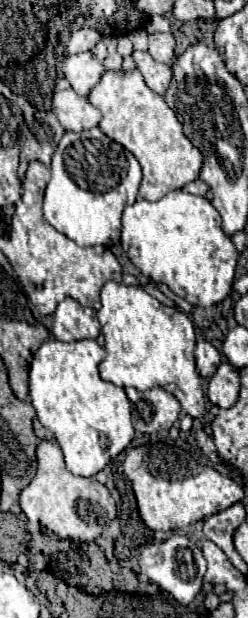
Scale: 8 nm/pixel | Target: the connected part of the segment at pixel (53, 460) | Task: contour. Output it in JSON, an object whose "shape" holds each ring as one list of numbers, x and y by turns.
{"shape":[[42,441,36,449,38,471,28,487,20,493,20,507,30,521,38,521,54,531,60,539,94,541,102,535,104,527,116,517,116,503,108,489,96,479,76,477,64,465,62,449,56,441]]}

